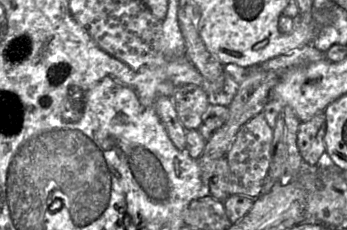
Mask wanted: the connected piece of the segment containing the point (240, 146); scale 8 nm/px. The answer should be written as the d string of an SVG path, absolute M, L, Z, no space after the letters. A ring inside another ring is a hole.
M262 113L257 114L241 126L226 155L229 165L228 193L230 195L242 194L253 200L260 197L270 168L272 140L273 129L268 125Z

